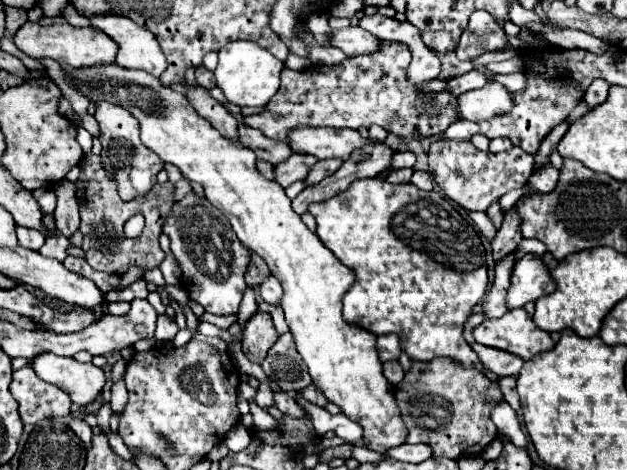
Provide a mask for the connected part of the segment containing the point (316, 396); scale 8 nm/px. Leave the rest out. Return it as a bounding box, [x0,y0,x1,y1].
[301,385,327,405]

